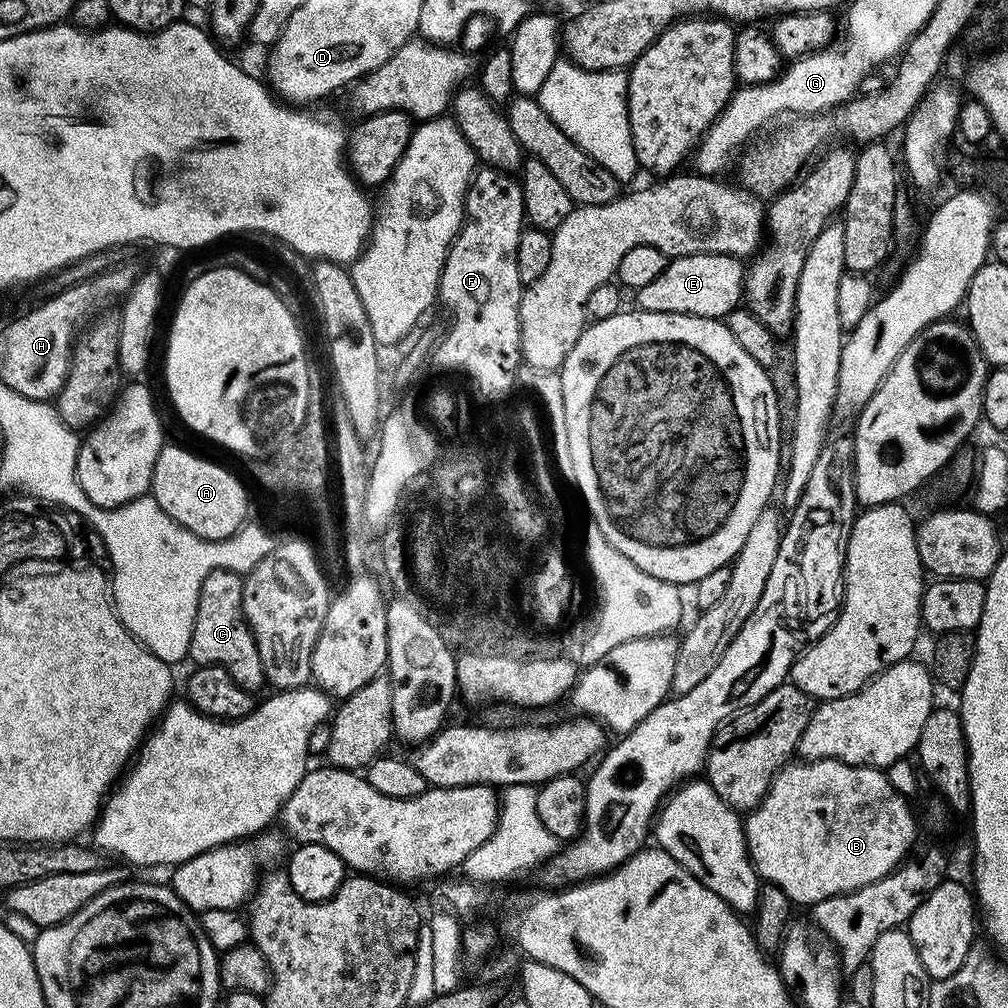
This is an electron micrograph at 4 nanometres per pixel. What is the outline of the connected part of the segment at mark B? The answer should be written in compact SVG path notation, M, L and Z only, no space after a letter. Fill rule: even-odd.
M840 760L789 762L776 773L759 808L743 821L748 856L761 881L773 884L790 897L793 905L811 906L822 898L845 896L878 878L886 878L909 859L918 833L918 820L908 809L909 801L890 786L879 768L843 764Z

